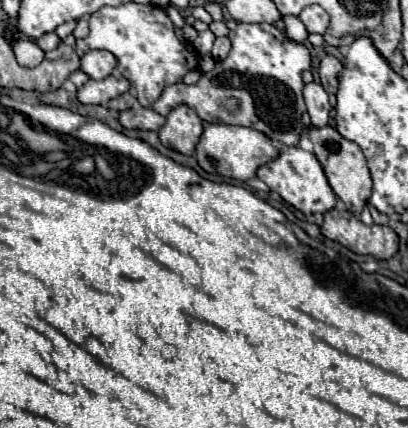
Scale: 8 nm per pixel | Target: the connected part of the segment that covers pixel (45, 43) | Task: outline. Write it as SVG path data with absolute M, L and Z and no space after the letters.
M48 32L48 34L44 34L44 36L40 36L38 40L34 40L44 52L46 50L54 50L58 44L60 44L60 38L54 34L54 32Z

